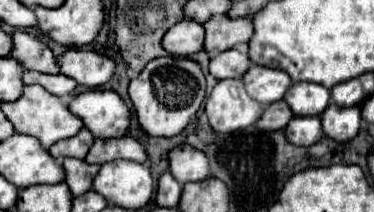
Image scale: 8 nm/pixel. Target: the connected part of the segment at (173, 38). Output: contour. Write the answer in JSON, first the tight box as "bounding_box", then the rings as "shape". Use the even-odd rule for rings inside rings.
{"bounding_box":[163,20,203,56],"shape":[[[195,20],[177,22],[169,32],[163,36],[163,48],[169,54],[177,56],[191,56],[203,50],[203,26]]]}

